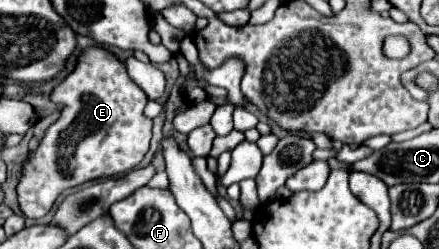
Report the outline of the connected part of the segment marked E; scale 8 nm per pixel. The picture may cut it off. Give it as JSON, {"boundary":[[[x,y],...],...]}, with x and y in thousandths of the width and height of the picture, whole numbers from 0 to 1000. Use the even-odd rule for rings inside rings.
{"boundary":[[[198,193],[185,217],[171,281],[116,369],[116,402],[130,418],[144,418],[139,466],[107,522],[93,578],[75,610],[66,610],[39,739],[43,835],[57,867],[103,867],[116,843],[116,827],[130,811],[130,795],[157,755],[185,747],[221,715],[267,707],[303,683],[335,618],[339,570],[344,570],[349,490],[326,466],[335,378],[294,313],[285,257],[271,249],[244,201]]]}

